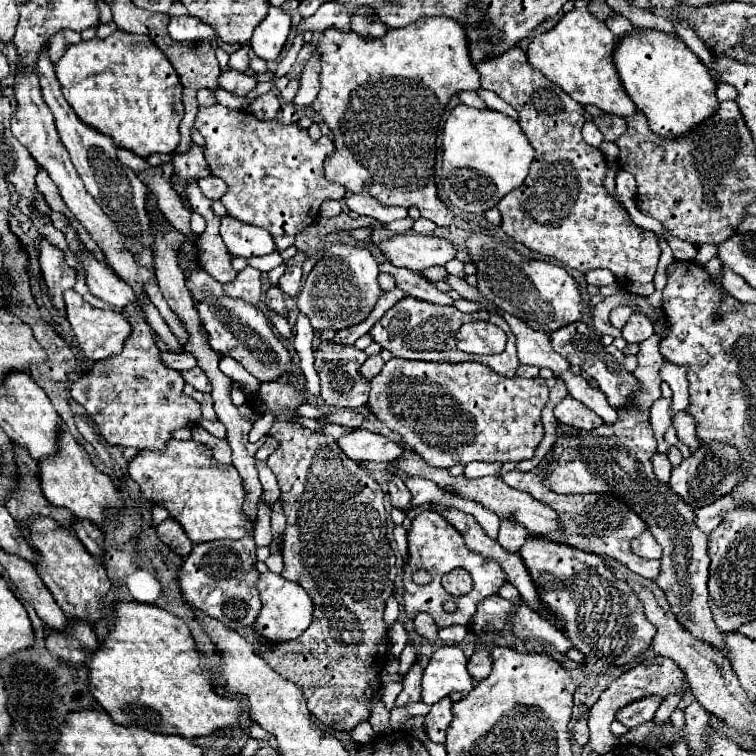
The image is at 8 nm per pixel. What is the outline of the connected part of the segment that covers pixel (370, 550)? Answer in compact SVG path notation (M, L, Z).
M289 377L261 383L249 397L249 403L260 414L273 413L275 421L269 429L269 437L279 441L279 447L267 459L267 467L279 481L281 501L287 519L281 555L285 559L283 577L295 581L309 593L313 601L313 621L307 631L293 643L279 643L263 647L251 627L247 627L245 639L257 647L257 655L269 663L281 677L293 681L305 695L309 713L327 727L339 731L351 731L357 723L369 719L371 697L379 687L379 671L387 661L387 629L383 623L383 611L389 595L395 589L395 555L387 541L383 491L379 483L357 463L353 463L329 435L319 435L301 427L295 417L295 409L303 405L303 395L295 385L287 383Z

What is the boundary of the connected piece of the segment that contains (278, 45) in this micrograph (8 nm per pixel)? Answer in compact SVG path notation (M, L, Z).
M269 7L267 17L257 25L249 41L257 57L265 61L277 59L291 29L291 17L281 7Z

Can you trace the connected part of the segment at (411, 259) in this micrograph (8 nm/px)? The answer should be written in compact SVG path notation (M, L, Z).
M421 217L413 225L415 233L407 231L391 239L383 239L377 247L391 265L421 273L423 269L429 269L433 265L445 265L455 257L455 249L449 241L439 237L425 237L433 235L435 229L437 225L433 221Z

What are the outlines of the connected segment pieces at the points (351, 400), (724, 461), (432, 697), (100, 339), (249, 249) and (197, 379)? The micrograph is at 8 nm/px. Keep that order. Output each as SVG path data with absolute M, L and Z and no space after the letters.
M321 341L319 351L315 351L315 369L321 377L321 397L333 407L363 407L369 399L369 381L361 379L359 367L365 363L367 355L355 347L333 347L329 341Z
M709 443L701 445L689 459L685 459L677 469L671 471L669 487L675 495L679 495L691 509L699 509L705 505L711 505L713 501L729 495L737 481L741 479L741 457L737 457L737 449L729 445Z
M441 647L433 653L423 671L421 701L433 705L455 691L471 691L473 677L467 671L467 657L459 647Z
M73 289L65 291L63 299L65 299L65 307L67 307L67 321L71 323L71 329L75 333L77 345L85 353L87 359L101 361L101 359L109 359L109 357L121 353L127 337L131 335L131 325L121 313L95 309L79 293L75 293Z
M235 217L221 219L221 237L231 255L237 257L257 257L277 251L277 245L269 231L259 227L249 227Z
M193 367L191 371L183 371L181 377L185 379L185 383L193 385L197 391L204 393L210 393L211 387L209 387L209 379L205 379L205 373L199 369L199 367Z

